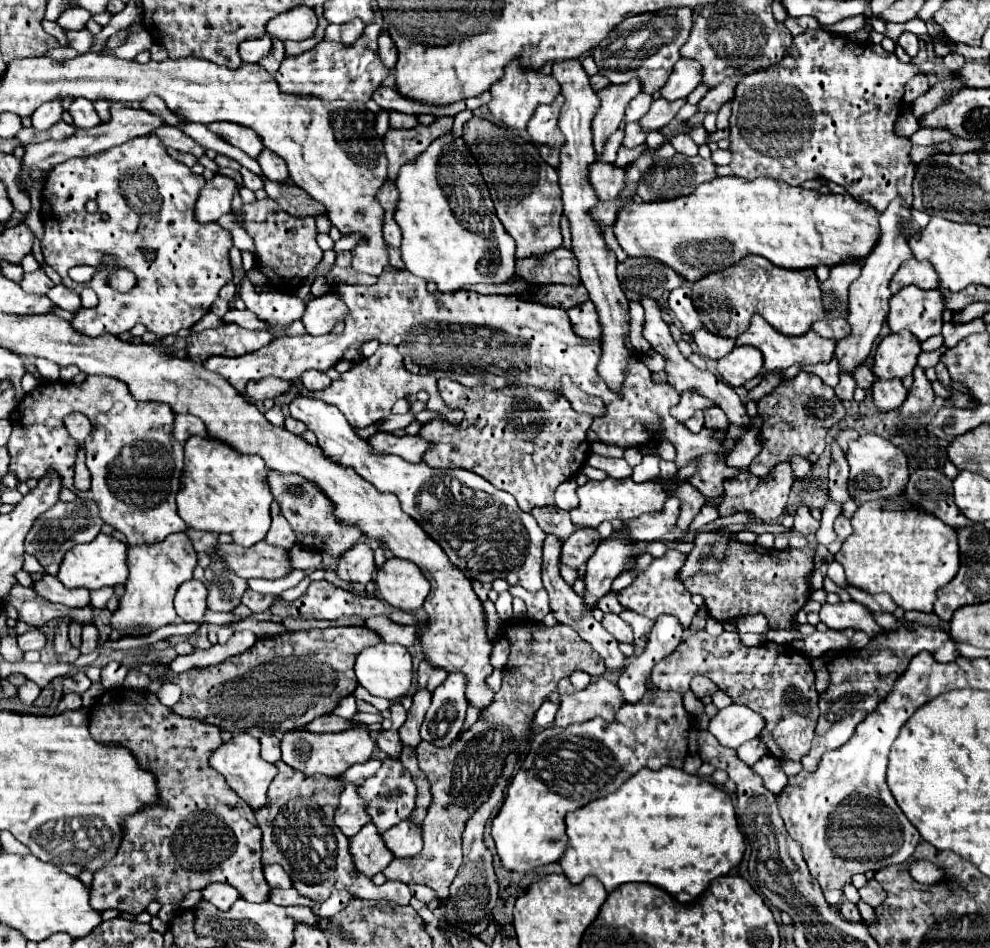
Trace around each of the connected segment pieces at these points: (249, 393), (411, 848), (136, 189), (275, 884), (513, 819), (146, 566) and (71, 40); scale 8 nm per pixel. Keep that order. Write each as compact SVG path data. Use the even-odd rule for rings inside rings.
M262 378L262 380L250 380L244 394L250 400L266 400L266 398L276 398L284 394L290 388L292 382L278 380L278 378Z
M402 820L394 828L386 830L382 834L386 846L394 852L396 858L408 858L422 852L424 840L422 840L422 828L412 824L412 820Z
M152 134L130 140L122 146L114 146L110 150L98 152L94 156L82 156L74 160L66 160L52 168L46 176L42 190L42 220L44 220L44 240L42 252L44 260L62 276L62 284L80 292L90 288L98 294L96 308L78 308L72 314L70 326L86 336L98 336L102 332L130 332L134 324L144 324L148 332L154 332L158 338L166 338L176 334L182 328L194 326L218 298L218 292L224 284L232 280L228 250L232 248L232 234L224 230L218 222L200 224L194 214L194 204L204 186L204 178L194 174L188 166L178 164L168 156L166 148ZM96 200L98 210L94 214L86 212L86 202ZM144 248L154 252L154 260L148 260ZM104 254L118 256L116 266L102 266L94 262L94 258L102 258ZM76 264L92 264L98 266L92 280L80 284L68 276L68 270ZM118 268L128 268L136 276L136 284L128 292L118 292L110 286L110 274Z
M280 864L264 866L264 876L272 888L290 888L292 886L290 876L284 872L284 868L280 868Z
M646 692L646 696L638 704L624 704L624 708L618 710L616 720L610 724L594 718L586 724L566 728L548 726L542 732L536 732L536 736L530 740L530 750L522 764L552 764L552 768L520 768L518 774L512 776L506 788L502 808L498 816L492 820L492 838L496 842L496 852L502 866L510 872L530 872L538 866L558 862L568 848L568 834L564 824L566 812L578 810L592 800L616 792L640 768L682 768L682 762L688 754L688 732L690 724L686 720L682 696L674 692Z
M184 532L168 536L166 540L158 542L158 544L140 544L140 546L130 546L128 548L128 568L130 568L130 576L126 580L126 592L124 596L118 600L118 610L112 614L110 618L110 626L112 630L118 632L126 632L128 628L148 628L148 630L158 630L164 624L172 624L176 622L176 610L174 610L174 594L178 590L178 586L186 580L192 580L192 568L196 566L196 550L192 548L188 536Z
M88 28L82 30L64 30L70 48L74 48L78 54L86 54L94 46L94 34Z

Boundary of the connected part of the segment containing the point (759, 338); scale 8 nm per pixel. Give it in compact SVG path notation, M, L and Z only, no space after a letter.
M754 314L754 318L750 320L748 330L742 336L736 338L736 346L744 346L744 344L754 346L764 354L764 370L766 372L770 372L770 370L786 370L788 366L798 364L798 362L816 364L816 362L822 362L822 360L830 360L834 356L834 348L836 348L836 340L822 338L812 330L802 334L802 336L786 336L786 334L774 330L774 326L770 326L758 314Z

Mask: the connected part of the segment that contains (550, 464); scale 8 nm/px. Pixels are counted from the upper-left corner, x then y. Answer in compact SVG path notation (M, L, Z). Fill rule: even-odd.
M450 378L438 380L438 392L448 408L458 408L464 412L464 420L460 424L450 424L444 414L436 412L430 422L422 424L418 434L430 444L422 456L422 462L434 468L464 468L476 472L478 476L486 478L492 486L510 492L524 512L530 512L536 506L554 506L556 486L576 476L576 472L582 470L586 456L590 454L590 442L586 438L586 432L594 418L588 414L574 412L574 408L570 408L570 402L556 392L538 390L532 386L502 390L494 390L488 386L466 388Z

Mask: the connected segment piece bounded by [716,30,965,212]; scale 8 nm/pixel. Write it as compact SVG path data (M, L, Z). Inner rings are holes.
M806 30L794 38L794 44L790 44L780 64L752 72L738 82L730 116L730 150L734 158L728 166L716 166L716 174L744 180L774 178L790 184L820 178L844 186L848 194L856 200L870 202L878 212L898 196L904 196L906 204L912 204L914 166L908 160L912 146L908 138L900 138L894 132L894 122L900 114L906 82L912 80L912 76L926 76L930 82L934 78L940 80L961 69L965 59L950 53L943 62L942 72L922 72L912 62L900 62L896 54L886 52L882 46L868 42L862 46L852 38L832 36L824 30Z

